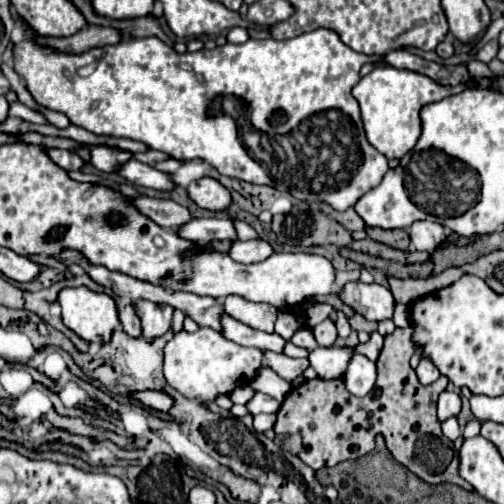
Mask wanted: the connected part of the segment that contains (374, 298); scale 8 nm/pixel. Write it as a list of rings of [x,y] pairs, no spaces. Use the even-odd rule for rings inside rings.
[[[348,282],[342,288],[340,298],[348,306],[352,306],[352,310],[362,314],[366,320],[376,320],[376,322],[392,318],[394,306],[396,306],[392,292],[376,282],[372,282],[372,284]]]

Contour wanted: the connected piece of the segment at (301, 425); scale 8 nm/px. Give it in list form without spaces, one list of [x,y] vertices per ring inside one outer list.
[[[408,326],[408,328],[396,328],[392,334],[388,334],[384,338],[384,348],[376,360],[378,382],[376,382],[376,388],[364,398],[344,396],[344,382],[342,380],[314,378],[314,380],[302,382],[298,388],[292,388],[290,394],[286,396],[280,412],[278,412],[274,432],[276,434],[296,434],[298,432],[302,436],[302,446],[304,446],[304,450],[298,456],[314,470],[320,470],[326,466],[336,466],[338,462],[346,462],[346,460],[356,460],[356,458],[372,452],[374,438],[378,434],[382,434],[386,440],[386,448],[390,450],[394,460],[400,462],[402,466],[410,468],[410,472],[414,472],[420,480],[424,480],[428,484],[450,482],[450,484],[458,484],[466,490],[472,490],[472,488],[468,488],[466,480],[454,478],[448,474],[448,468],[454,462],[454,448],[452,448],[452,442],[448,442],[442,436],[440,420],[436,416],[436,400],[438,400],[438,394],[442,390],[446,390],[448,378],[440,376],[436,382],[432,382],[428,386],[420,384],[416,370],[410,366],[410,358],[416,352],[416,344],[412,342],[412,334],[414,334],[414,330],[412,330],[412,326]]]

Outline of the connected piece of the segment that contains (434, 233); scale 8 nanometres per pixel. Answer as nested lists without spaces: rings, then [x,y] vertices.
[[[420,220],[416,224],[412,224],[410,228],[410,240],[412,240],[412,246],[416,250],[424,250],[424,252],[434,252],[444,240],[446,240],[446,228],[438,222],[426,222],[426,220]]]

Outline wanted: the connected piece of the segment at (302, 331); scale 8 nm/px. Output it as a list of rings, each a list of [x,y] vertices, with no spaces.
[[[308,326],[298,328],[294,332],[294,336],[290,338],[290,342],[296,344],[296,346],[302,346],[302,348],[308,348],[308,350],[314,350],[316,348],[316,338],[314,338],[314,334],[312,334],[312,330]]]

